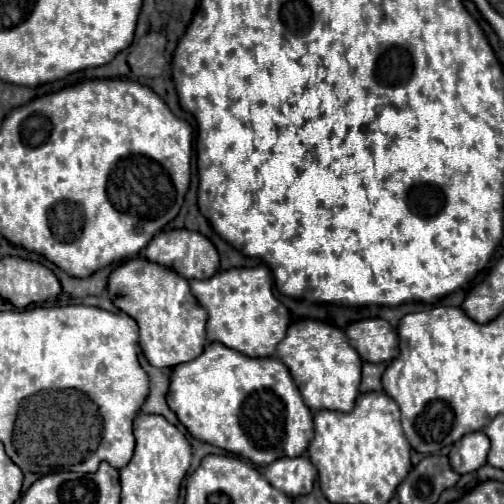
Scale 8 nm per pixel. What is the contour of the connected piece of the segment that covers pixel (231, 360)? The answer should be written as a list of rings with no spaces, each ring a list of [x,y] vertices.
[[[208,343],[200,357],[172,369],[168,407],[192,437],[246,457],[256,465],[268,465],[276,457],[298,457],[312,439],[312,411],[302,401],[288,367],[276,357],[248,357],[222,343]]]

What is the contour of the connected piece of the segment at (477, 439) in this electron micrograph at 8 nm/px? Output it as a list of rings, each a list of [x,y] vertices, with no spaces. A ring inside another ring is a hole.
[[[484,431],[468,433],[452,445],[452,451],[448,455],[450,465],[460,475],[462,473],[472,473],[472,471],[476,471],[478,467],[482,467],[486,463],[488,449],[490,449],[490,439],[486,437]]]

